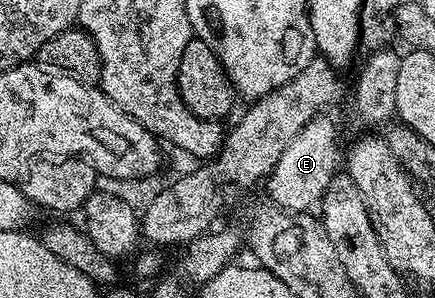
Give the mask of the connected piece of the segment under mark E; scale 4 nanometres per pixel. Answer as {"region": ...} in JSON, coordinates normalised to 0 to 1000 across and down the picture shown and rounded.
{"region":[[[752,386],[717,393],[715,406],[674,453],[664,493],[646,507],[646,534],[628,560],[623,591],[611,597],[614,648],[625,661],[639,698],[655,701],[664,715],[694,715],[715,708],[740,678],[756,614],[770,594],[775,550],[784,540],[784,500],[779,513],[779,473],[770,463],[770,419],[752,396]]]}

